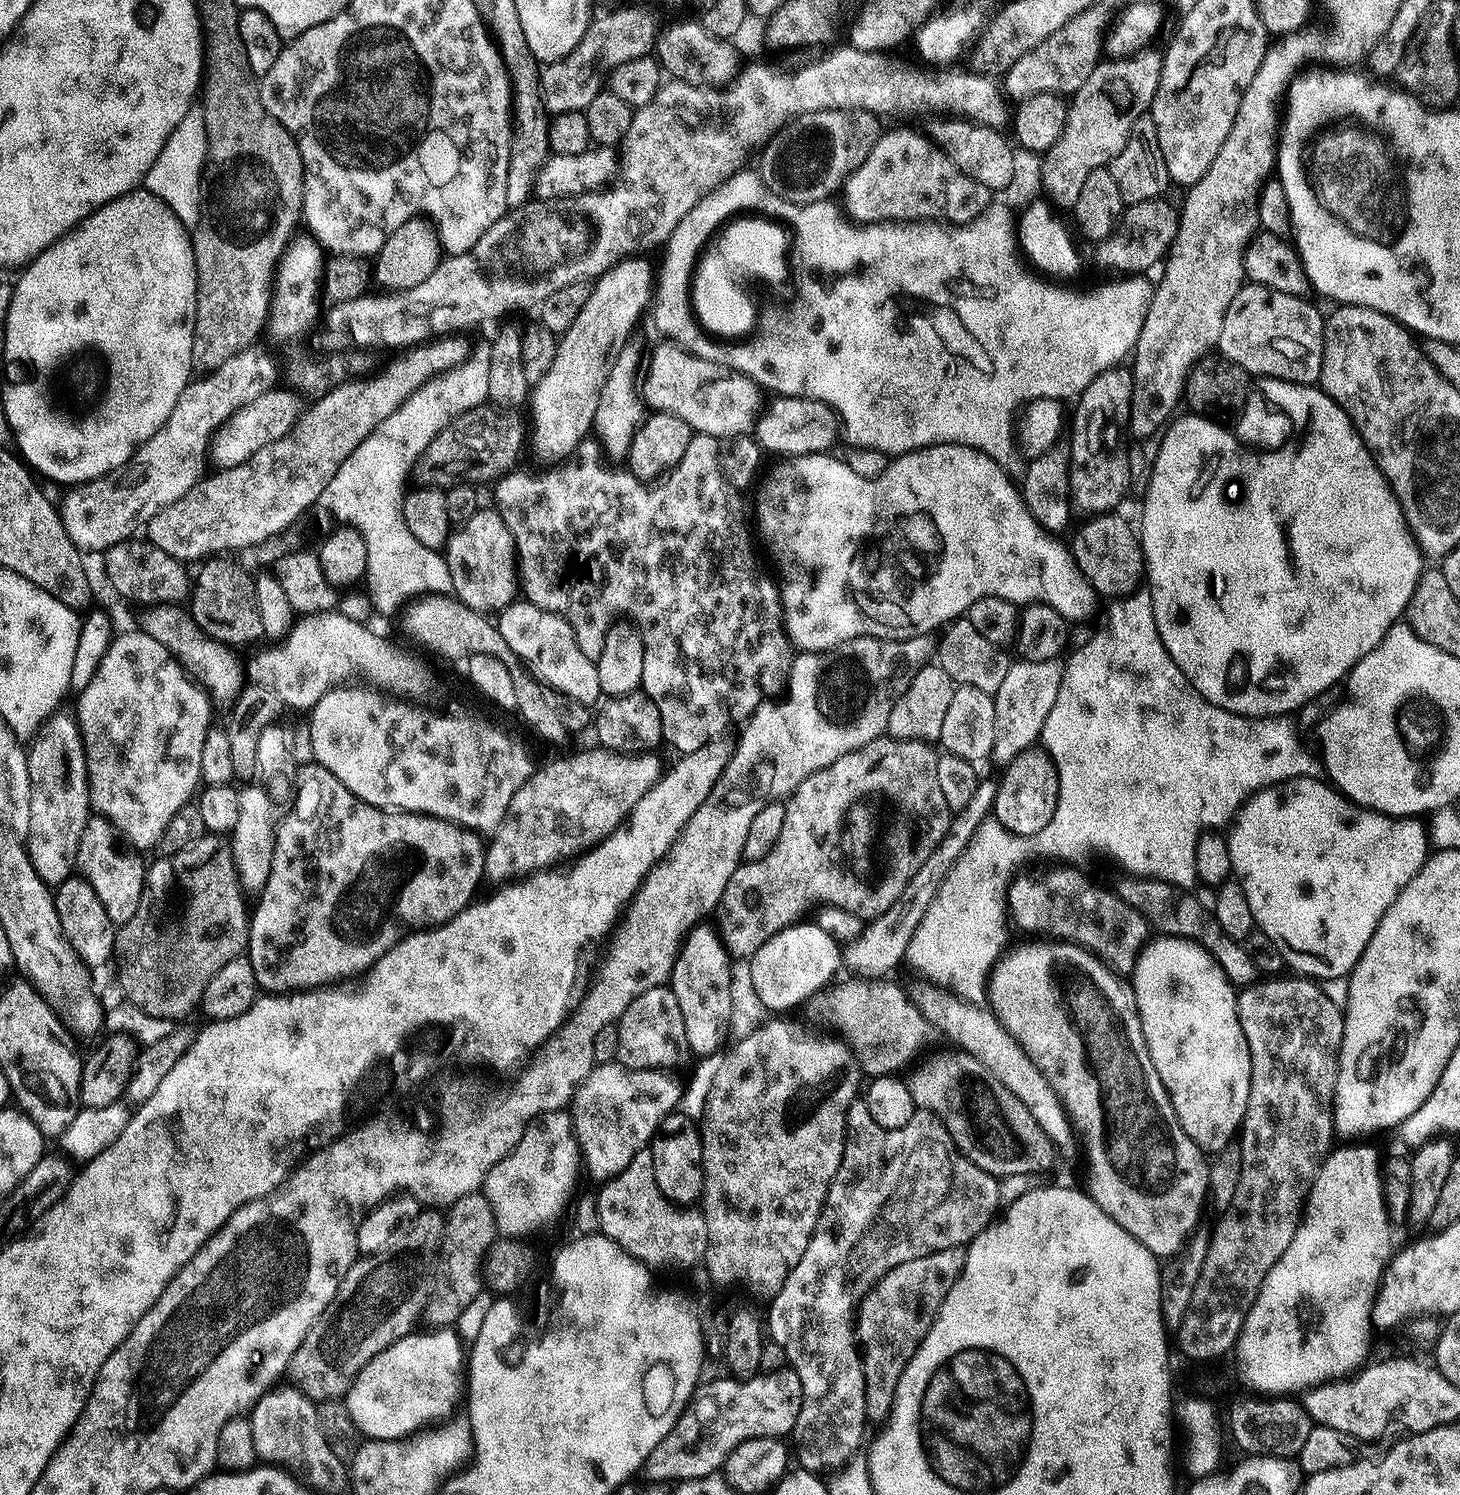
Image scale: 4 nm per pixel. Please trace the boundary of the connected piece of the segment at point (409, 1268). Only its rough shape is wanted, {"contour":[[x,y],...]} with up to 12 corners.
{"contour":[[425,1207],[350,1266],[287,1375],[309,1400],[421,1323],[443,1211]]}

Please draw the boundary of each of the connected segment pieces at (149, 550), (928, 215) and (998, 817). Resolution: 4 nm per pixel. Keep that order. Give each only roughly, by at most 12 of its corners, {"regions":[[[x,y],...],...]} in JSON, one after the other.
{"regions":[[[147,538],[103,553],[124,600],[180,606],[190,572]],[[881,134],[843,188],[860,226],[978,218],[993,189],[927,135]],[[1043,750],[1003,765],[994,819],[1036,836],[1054,818],[1060,774]]]}

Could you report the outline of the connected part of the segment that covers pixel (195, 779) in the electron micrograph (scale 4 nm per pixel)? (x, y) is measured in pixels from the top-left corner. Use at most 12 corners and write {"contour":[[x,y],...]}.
{"contour":[[119,633],[74,715],[88,799],[155,849],[201,787],[205,690]]}

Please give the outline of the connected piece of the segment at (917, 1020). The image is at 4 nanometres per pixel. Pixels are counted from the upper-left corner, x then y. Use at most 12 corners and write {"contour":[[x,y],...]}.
{"contour":[[848,979],[832,1012],[865,1073],[927,1042],[928,1020],[891,979]]}

